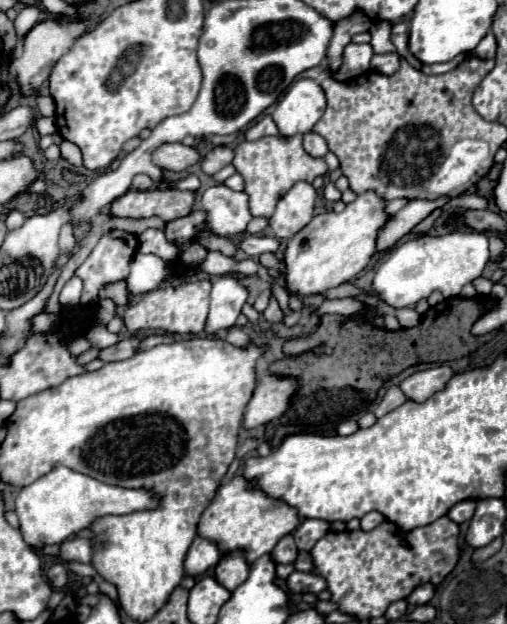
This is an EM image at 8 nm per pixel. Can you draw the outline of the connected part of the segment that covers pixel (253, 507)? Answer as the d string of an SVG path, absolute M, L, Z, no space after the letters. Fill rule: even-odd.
M236 475L218 489L218 495L202 513L198 535L218 543L222 553L244 551L248 563L252 563L264 553L270 553L282 537L294 533L300 521L302 519L296 507L290 507L286 501L266 495L254 481Z

